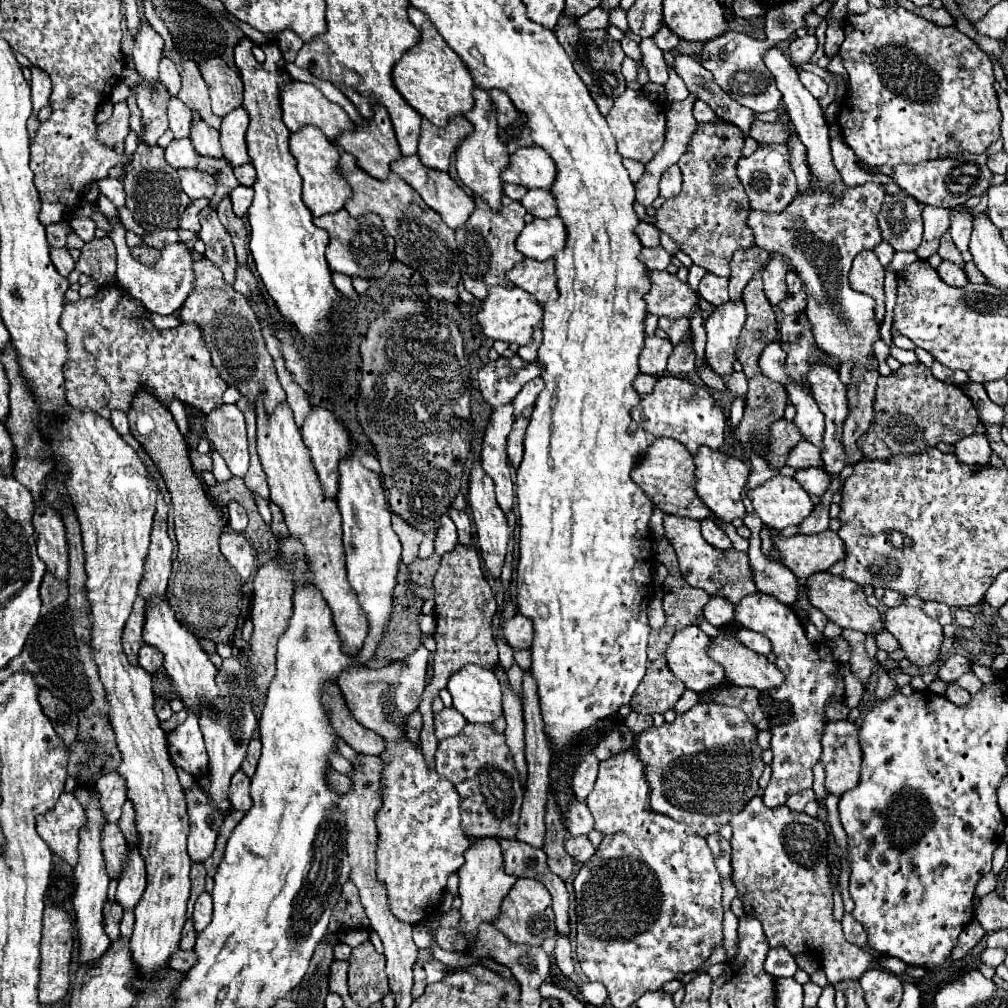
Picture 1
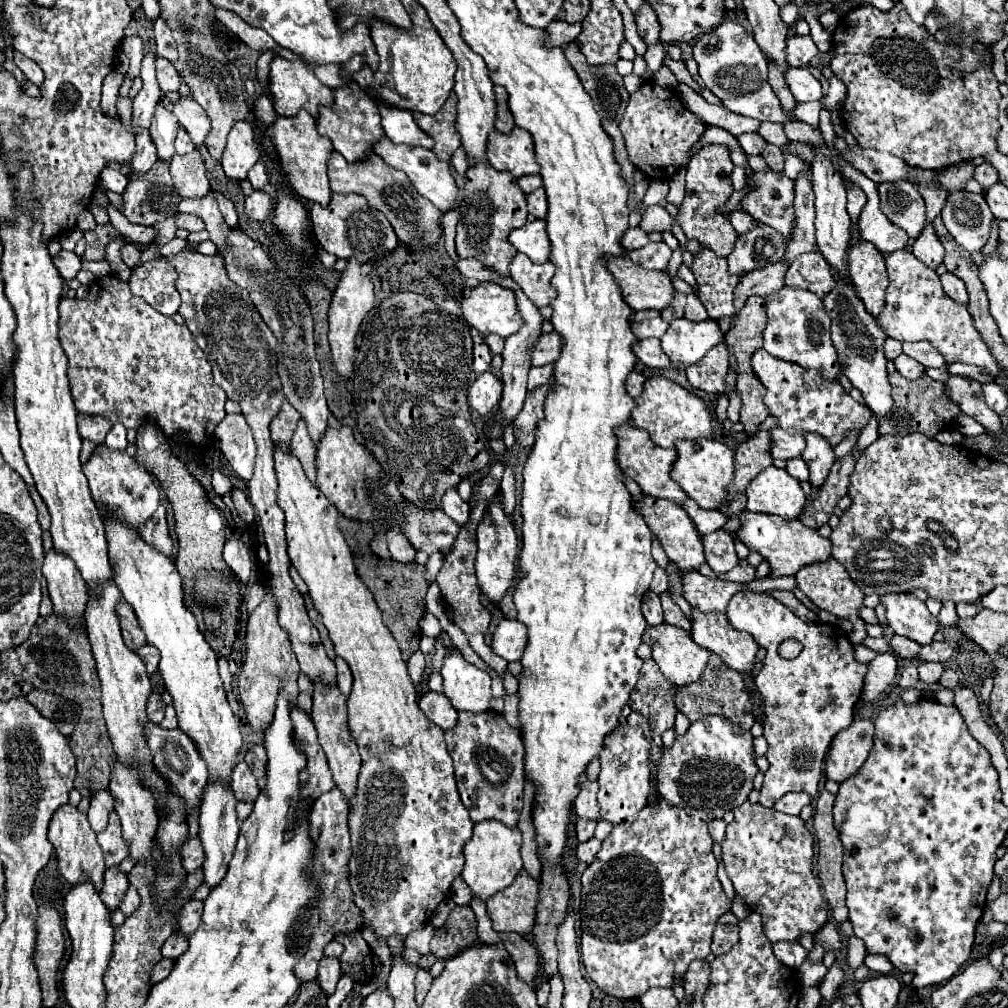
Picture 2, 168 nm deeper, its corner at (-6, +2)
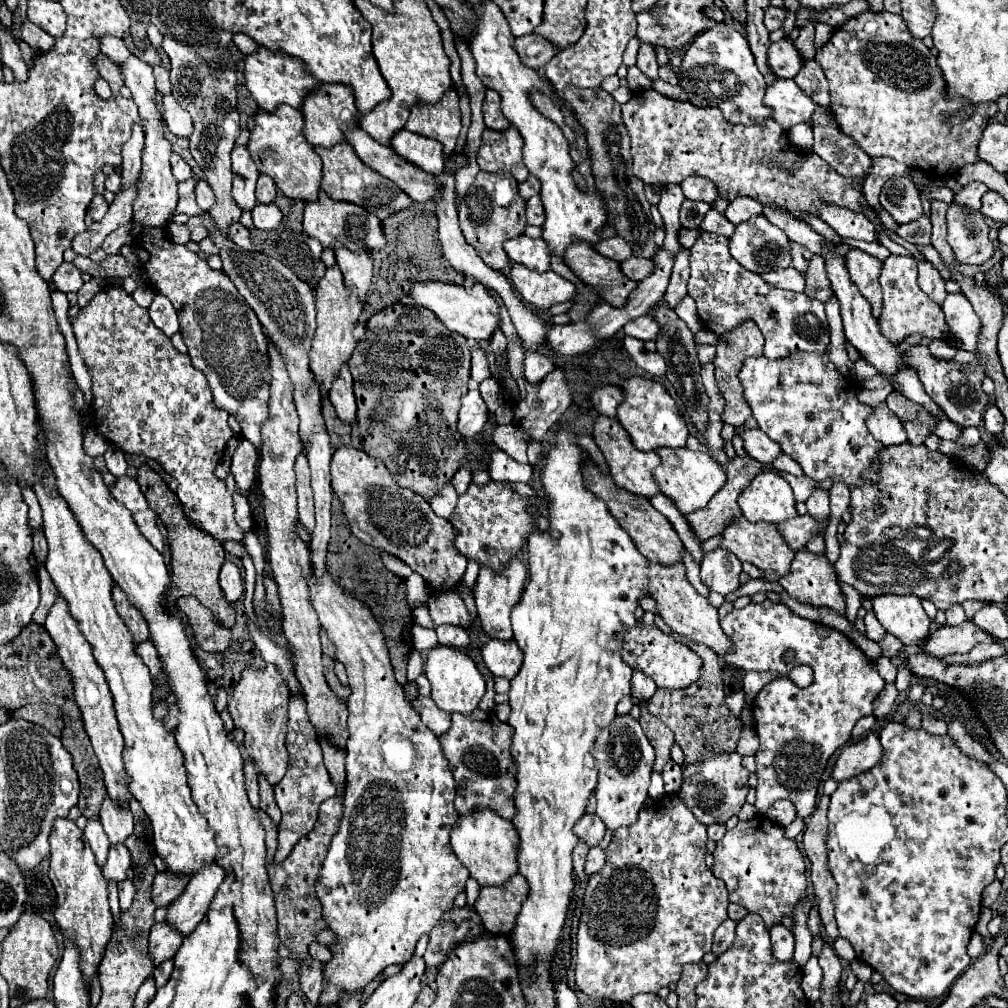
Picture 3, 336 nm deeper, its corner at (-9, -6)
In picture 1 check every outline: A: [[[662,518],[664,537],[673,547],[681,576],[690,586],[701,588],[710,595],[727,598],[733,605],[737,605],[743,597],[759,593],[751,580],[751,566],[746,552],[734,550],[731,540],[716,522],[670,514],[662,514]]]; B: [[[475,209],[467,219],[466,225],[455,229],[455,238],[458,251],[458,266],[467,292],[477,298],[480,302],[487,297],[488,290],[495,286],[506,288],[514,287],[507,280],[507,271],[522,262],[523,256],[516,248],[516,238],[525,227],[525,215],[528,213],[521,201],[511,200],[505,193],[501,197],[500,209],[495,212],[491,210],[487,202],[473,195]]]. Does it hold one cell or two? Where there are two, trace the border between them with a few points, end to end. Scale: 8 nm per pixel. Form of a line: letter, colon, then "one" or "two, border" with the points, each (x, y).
A: two, border (700, 521), (700, 534), (710, 545), (718, 549), (732, 547)
B: one

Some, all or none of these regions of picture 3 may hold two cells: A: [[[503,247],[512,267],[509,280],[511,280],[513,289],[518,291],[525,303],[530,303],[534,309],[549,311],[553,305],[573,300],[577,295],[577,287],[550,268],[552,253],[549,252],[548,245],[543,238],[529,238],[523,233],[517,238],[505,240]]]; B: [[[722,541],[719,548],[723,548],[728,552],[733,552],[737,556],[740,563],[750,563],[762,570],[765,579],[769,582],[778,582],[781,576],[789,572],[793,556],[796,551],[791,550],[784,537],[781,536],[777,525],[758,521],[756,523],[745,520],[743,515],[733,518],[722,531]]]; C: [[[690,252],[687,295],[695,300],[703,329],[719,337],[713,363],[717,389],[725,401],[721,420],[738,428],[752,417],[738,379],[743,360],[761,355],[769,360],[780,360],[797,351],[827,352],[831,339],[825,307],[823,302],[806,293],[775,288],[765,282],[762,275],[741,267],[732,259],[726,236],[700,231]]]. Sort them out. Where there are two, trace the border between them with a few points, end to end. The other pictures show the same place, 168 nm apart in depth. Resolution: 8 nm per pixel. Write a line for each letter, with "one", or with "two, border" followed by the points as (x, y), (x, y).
A: two, border (511, 263), (521, 263), (538, 271), (550, 269)
B: one
C: two, border (719, 337), (724, 332), (734, 329), (750, 319), (763, 337), (763, 354)

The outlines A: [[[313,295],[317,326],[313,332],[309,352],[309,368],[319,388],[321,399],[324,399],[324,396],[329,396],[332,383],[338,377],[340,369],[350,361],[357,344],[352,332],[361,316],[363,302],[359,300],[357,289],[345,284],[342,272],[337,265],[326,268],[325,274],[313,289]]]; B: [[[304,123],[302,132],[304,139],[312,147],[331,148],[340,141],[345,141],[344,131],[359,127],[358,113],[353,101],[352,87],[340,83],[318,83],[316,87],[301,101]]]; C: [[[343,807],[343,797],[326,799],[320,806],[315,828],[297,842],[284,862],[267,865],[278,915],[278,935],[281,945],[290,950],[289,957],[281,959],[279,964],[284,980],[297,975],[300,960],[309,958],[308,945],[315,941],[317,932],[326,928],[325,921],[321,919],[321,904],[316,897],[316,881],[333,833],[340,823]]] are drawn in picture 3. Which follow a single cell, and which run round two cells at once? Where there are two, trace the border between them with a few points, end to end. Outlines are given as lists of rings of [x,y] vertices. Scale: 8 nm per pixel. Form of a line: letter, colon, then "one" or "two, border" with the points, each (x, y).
A: one
B: one
C: one

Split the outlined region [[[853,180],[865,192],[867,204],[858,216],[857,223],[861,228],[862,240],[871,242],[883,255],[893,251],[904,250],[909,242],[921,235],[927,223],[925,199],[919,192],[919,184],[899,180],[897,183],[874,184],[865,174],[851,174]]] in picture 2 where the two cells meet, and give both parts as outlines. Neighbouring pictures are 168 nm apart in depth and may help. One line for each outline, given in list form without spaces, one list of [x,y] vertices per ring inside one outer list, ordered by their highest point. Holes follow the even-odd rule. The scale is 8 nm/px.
[[[851,174],[848,180],[853,180],[865,192],[867,204],[858,216],[857,223],[861,228],[862,240],[871,242],[883,255],[893,251],[904,250],[909,243],[906,233],[901,228],[890,223],[880,210],[880,199],[877,193],[877,184],[867,178],[865,174]]]
[[[899,180],[897,183],[882,183],[877,185],[877,193],[880,199],[880,210],[886,219],[906,233],[909,242],[921,235],[927,223],[925,199],[919,192],[919,184]]]

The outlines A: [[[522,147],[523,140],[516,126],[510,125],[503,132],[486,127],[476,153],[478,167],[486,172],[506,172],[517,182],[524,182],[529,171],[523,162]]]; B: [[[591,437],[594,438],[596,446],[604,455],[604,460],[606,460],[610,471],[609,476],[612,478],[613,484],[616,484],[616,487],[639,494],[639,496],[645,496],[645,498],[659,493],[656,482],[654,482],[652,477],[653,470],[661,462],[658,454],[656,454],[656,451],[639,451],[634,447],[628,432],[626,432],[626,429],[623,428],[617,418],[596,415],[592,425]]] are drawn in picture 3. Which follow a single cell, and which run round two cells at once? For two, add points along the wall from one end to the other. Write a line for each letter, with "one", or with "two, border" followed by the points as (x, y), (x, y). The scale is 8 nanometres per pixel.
A: one
B: one

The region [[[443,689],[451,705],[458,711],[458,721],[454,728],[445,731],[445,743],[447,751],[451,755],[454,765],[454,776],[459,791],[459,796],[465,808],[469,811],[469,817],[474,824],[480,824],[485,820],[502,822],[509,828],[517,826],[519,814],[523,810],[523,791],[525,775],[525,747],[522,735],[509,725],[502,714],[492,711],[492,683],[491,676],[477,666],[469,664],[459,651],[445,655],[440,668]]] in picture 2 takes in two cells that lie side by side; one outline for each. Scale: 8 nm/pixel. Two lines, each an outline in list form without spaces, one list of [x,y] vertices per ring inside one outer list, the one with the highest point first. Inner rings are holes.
[[[456,650],[454,653],[445,655],[442,667],[440,668],[440,675],[443,679],[442,693],[451,701],[451,705],[455,710],[458,712],[471,712],[473,714],[480,714],[491,710],[491,676],[484,672],[484,670],[477,668],[477,666],[469,664],[459,651]]]
[[[495,711],[473,714],[458,712],[457,725],[445,731],[447,751],[454,765],[459,796],[474,824],[485,820],[502,822],[509,828],[517,826],[523,810],[525,747],[522,735]]]

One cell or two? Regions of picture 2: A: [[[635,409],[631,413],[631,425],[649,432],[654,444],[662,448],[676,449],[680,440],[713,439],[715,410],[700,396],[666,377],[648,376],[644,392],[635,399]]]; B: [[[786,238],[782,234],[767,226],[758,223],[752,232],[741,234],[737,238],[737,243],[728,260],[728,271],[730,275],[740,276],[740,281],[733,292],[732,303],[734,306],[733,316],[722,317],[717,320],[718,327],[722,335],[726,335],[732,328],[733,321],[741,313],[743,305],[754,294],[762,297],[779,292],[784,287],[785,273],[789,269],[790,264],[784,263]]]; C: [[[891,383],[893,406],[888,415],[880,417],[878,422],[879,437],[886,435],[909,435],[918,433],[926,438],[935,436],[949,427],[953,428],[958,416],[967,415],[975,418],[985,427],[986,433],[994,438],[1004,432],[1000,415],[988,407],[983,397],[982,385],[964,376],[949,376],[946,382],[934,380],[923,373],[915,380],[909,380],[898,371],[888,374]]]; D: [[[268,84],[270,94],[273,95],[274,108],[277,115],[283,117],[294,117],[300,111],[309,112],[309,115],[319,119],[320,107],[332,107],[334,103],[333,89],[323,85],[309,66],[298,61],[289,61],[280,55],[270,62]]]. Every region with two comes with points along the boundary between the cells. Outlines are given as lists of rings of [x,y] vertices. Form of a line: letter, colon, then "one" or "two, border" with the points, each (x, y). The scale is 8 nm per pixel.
A: one
B: two, border (782, 261), (779, 260), (775, 263), (768, 263), (763, 267), (752, 269), (740, 277)
C: two, border (944, 382), (947, 394), (963, 414)
D: one

